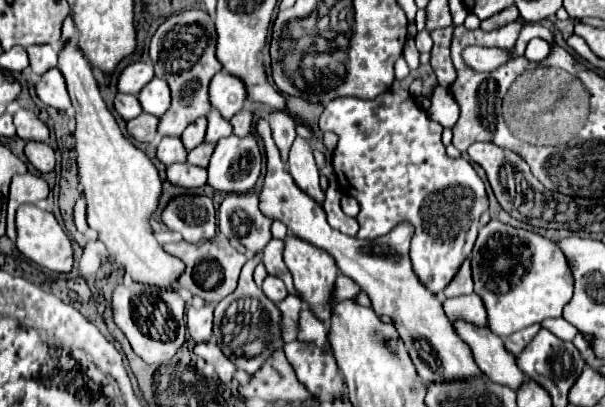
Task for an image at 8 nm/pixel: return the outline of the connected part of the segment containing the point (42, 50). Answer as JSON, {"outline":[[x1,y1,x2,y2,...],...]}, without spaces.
{"outline":[[47,44,27,48,27,54,29,54,31,70,33,70,35,74,43,74,47,68,57,66,57,52,55,52,51,46,47,46]]}

